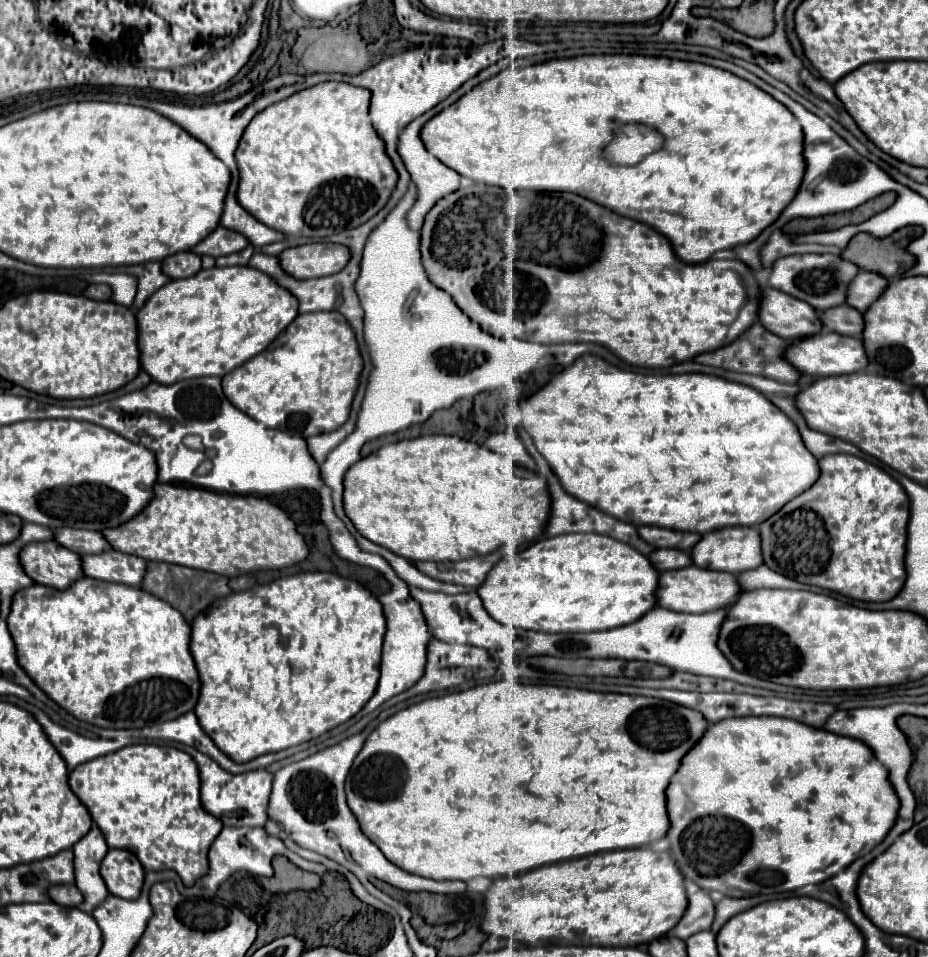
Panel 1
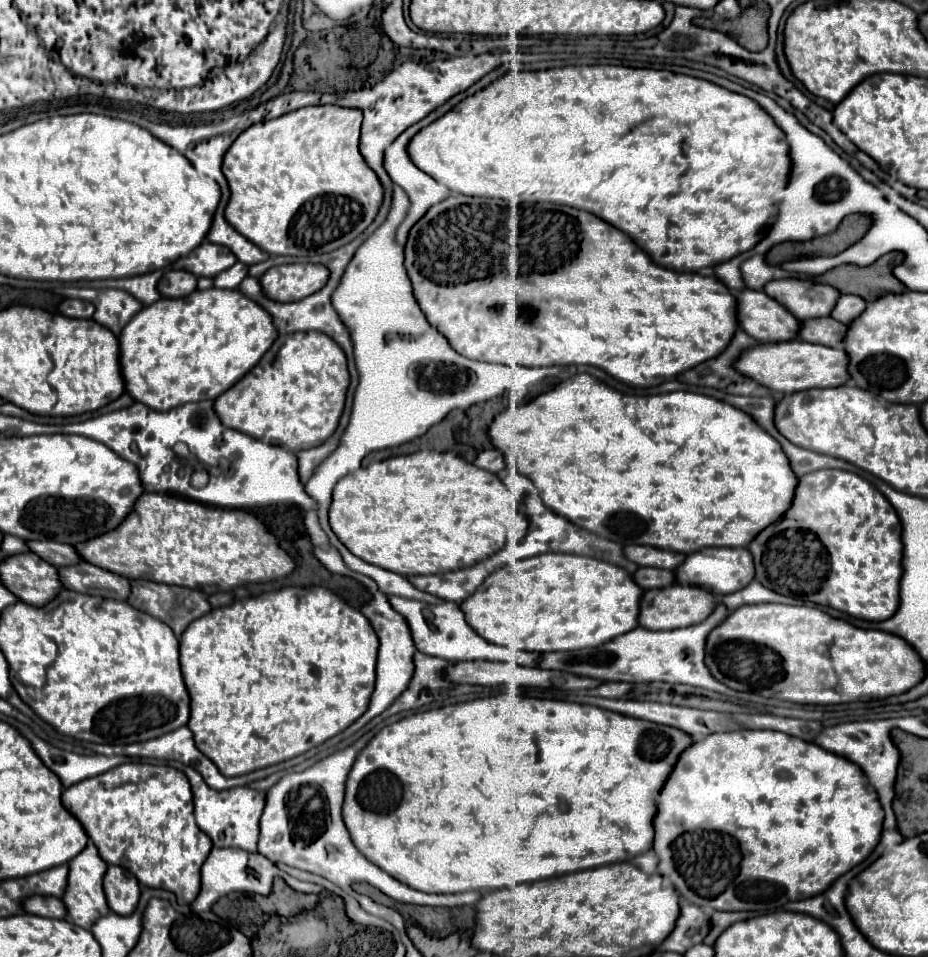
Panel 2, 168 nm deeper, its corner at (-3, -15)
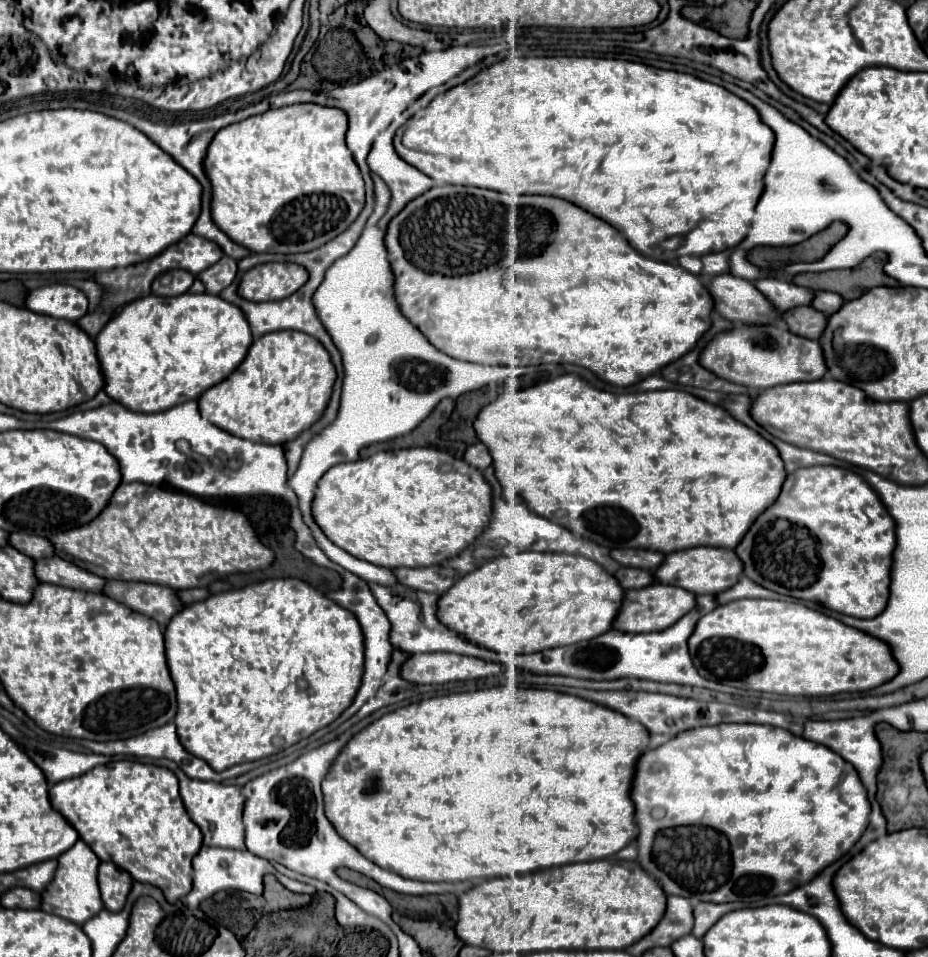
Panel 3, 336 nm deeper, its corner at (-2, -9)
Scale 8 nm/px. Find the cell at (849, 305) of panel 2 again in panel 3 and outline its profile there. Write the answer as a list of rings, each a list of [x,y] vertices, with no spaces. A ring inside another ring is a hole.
[[[816,292],[812,306],[816,310],[822,310],[826,316],[832,316],[834,312],[838,312],[844,306],[844,298],[834,292]]]

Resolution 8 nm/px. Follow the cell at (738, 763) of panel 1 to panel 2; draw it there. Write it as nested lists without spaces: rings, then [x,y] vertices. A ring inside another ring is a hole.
[[[735,730],[719,732],[695,740],[677,760],[673,772],[665,780],[657,796],[657,814],[653,818],[653,850],[659,858],[657,872],[663,878],[669,878],[679,896],[689,900],[695,906],[705,906],[713,910],[753,910],[753,912],[771,912],[793,900],[805,900],[825,892],[841,874],[849,872],[853,866],[863,862],[871,850],[877,846],[883,824],[883,808],[879,804],[875,788],[867,782],[867,776],[859,766],[851,764],[847,758],[841,758],[833,752],[819,748],[813,742],[799,740],[775,730]]]

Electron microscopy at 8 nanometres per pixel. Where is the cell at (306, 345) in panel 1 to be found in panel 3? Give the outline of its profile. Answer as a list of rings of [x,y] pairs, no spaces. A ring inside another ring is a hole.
[[[282,330],[254,340],[246,362],[242,362],[226,382],[202,394],[198,404],[200,414],[208,422],[234,436],[266,444],[286,444],[322,418],[334,382],[336,368],[328,350],[314,340],[314,336]]]

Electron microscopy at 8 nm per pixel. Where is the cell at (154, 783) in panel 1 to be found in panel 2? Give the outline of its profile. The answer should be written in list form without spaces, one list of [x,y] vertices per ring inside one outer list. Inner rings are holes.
[[[121,764],[109,772],[87,778],[79,784],[73,784],[63,790],[63,806],[73,814],[91,842],[97,846],[99,856],[107,864],[127,868],[143,886],[163,888],[177,894],[179,904],[191,904],[201,888],[199,868],[209,856],[213,844],[211,838],[199,830],[193,816],[193,794],[189,780],[183,772],[171,766],[153,766],[153,764]]]

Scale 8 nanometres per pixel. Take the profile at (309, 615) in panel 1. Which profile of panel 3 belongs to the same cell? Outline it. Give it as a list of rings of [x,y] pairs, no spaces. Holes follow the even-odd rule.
[[[276,578],[276,580],[264,580],[258,584],[250,584],[240,590],[228,590],[220,594],[212,594],[210,598],[186,606],[182,612],[178,612],[168,628],[166,628],[166,658],[168,668],[172,674],[172,680],[176,684],[178,694],[178,714],[176,714],[176,728],[178,738],[188,752],[196,754],[198,758],[206,760],[216,772],[222,772],[226,768],[232,768],[234,764],[260,760],[272,754],[278,754],[280,750],[286,750],[288,746],[308,738],[316,730],[328,726],[334,722],[356,698],[356,692],[362,684],[364,676],[364,634],[360,628],[360,622],[354,618],[354,614],[342,606],[338,606],[334,600],[326,598],[322,592],[318,592],[314,586],[310,586],[304,580],[298,578]]]

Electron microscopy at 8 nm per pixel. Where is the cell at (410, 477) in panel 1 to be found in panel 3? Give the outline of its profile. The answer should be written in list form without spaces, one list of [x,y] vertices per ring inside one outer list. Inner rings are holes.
[[[406,448],[378,452],[366,460],[330,468],[318,482],[312,510],[324,534],[356,558],[392,570],[398,566],[436,566],[464,552],[488,528],[492,518],[492,488],[480,470],[446,450]]]

